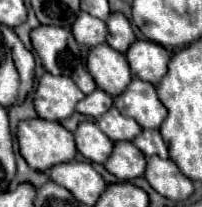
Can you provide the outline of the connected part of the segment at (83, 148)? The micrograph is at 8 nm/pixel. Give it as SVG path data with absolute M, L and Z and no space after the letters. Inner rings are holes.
M93 121L79 123L75 131L75 143L77 151L93 163L105 163L113 149L113 141L107 139L107 135L103 135L103 131L99 131Z

